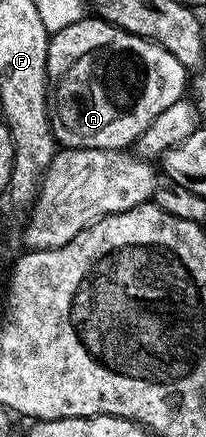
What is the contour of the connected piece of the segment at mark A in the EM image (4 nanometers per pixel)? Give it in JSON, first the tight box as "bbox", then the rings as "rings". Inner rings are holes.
{"bbox":[47,20,188,149],"rings":[[[78,20],[73,26],[65,26],[65,30],[54,33],[50,41],[47,79],[53,97],[51,128],[55,132],[56,141],[64,148],[130,149],[139,136],[145,134],[149,122],[153,122],[161,110],[169,110],[173,102],[184,99],[186,92],[183,91],[186,88],[188,91],[188,69],[183,68],[181,62],[169,54],[169,50],[154,44],[152,40],[121,30],[108,20]]]}

